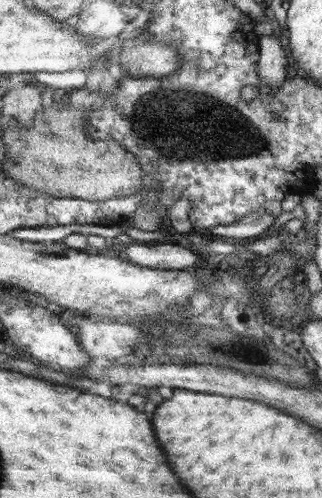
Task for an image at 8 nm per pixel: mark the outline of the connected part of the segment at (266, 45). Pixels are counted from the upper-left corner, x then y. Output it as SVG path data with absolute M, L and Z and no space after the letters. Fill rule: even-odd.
M275 33L272 36L261 36L258 73L269 89L280 88L288 79L289 60L287 57L287 50L283 50Z

